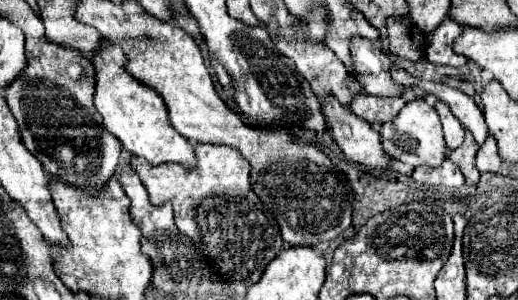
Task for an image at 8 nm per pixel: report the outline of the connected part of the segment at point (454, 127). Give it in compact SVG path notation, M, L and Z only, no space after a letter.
M436 101L434 107L436 107L438 115L440 115L440 121L442 121L442 127L444 127L444 139L446 139L448 149L456 149L464 141L464 127L456 121L456 117L452 115L450 107L444 101Z

